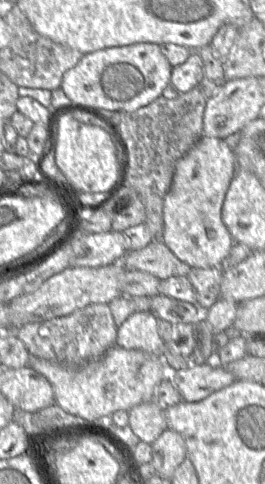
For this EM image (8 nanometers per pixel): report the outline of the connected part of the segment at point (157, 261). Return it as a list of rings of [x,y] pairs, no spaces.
[[[152,241],[143,249],[127,252],[120,262],[127,270],[144,271],[160,280],[187,276],[192,268],[178,259],[162,241]]]

